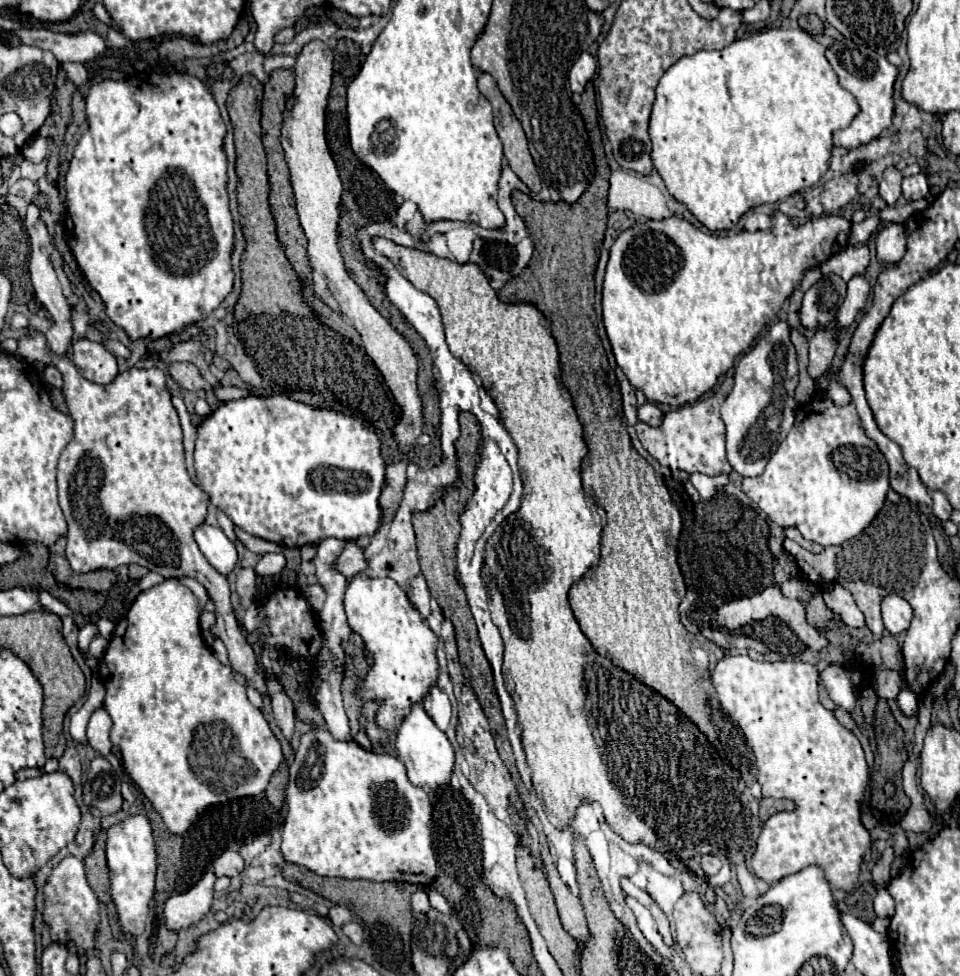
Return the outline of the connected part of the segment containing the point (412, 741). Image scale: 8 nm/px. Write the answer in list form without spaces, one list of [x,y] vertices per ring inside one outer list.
[[[414,704],[410,714],[398,726],[394,750],[396,750],[398,758],[404,762],[406,770],[408,770],[408,778],[412,784],[438,788],[438,786],[446,786],[450,782],[450,774],[454,768],[454,748],[452,748],[448,736],[426,714],[422,704]]]

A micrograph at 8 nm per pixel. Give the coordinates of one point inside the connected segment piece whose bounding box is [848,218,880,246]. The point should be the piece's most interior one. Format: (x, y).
(860, 233)

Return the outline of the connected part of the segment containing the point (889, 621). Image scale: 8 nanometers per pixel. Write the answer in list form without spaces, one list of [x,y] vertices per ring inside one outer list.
[[[896,594],[886,596],[882,600],[882,620],[890,634],[900,634],[900,632],[908,630],[908,626],[910,626],[912,608],[904,598],[900,598]]]

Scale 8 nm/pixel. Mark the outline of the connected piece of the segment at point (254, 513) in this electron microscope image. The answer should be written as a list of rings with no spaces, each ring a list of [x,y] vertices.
[[[250,394],[240,400],[230,400],[220,404],[200,426],[198,426],[198,438],[194,448],[194,466],[196,466],[196,478],[200,482],[200,488],[210,496],[210,502],[220,508],[238,528],[246,530],[252,536],[264,538],[268,542],[276,542],[280,546],[318,546],[326,538],[338,538],[338,540],[356,540],[360,536],[374,536],[382,524],[382,506],[380,496],[386,488],[386,460],[380,454],[380,438],[374,430],[358,422],[346,412],[338,410],[326,410],[316,408],[298,400],[288,398],[286,394]]]

